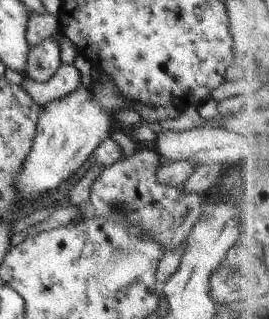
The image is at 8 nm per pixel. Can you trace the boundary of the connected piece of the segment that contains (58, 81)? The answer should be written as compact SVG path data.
M61 63L54 75L44 83L38 83L30 78L24 78L21 86L31 95L38 107L44 107L49 101L68 95L74 88L80 86L80 75L72 64Z

